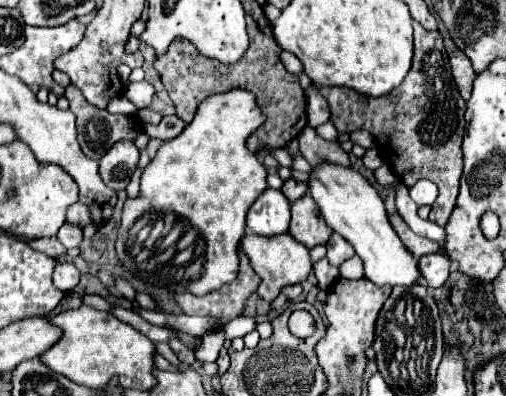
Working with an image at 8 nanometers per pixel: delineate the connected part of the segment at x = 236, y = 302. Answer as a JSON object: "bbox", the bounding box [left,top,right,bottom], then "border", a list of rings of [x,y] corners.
{"bbox":[175,253,261,323],"border":[[[241,253],[239,277],[227,285],[227,289],[195,297],[191,293],[177,293],[175,299],[187,315],[211,315],[219,317],[223,323],[229,323],[233,317],[241,315],[241,309],[255,287],[259,287],[261,277],[251,267],[251,261]]]}

